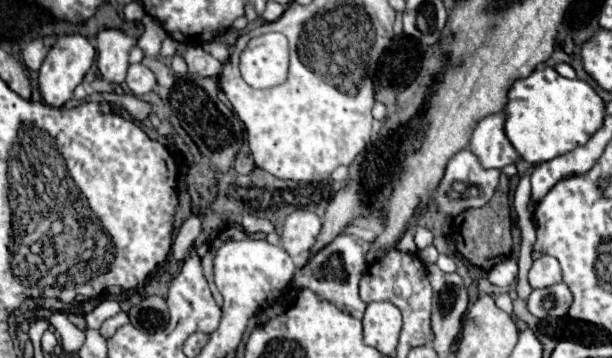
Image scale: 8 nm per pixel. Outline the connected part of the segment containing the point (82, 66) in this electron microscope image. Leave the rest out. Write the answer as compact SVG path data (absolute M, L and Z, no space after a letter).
M80 34L60 36L56 44L50 48L42 68L38 70L38 88L40 88L42 100L54 108L62 108L68 100L72 100L74 88L84 80L86 72L90 70L94 62L94 56L96 56L96 50L90 46L90 42L84 36Z

